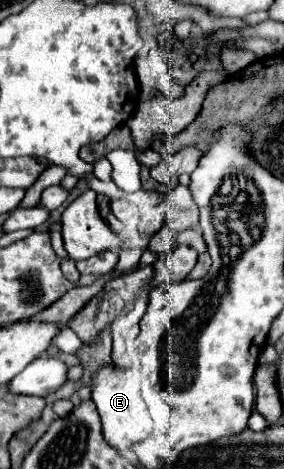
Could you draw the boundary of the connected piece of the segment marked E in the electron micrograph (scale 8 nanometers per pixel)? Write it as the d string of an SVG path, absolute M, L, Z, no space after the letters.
M114 365L100 369L92 383L92 401L102 419L104 441L120 453L130 451L132 445L144 441L154 429L154 421L140 395L140 373L136 369L116 369Z

